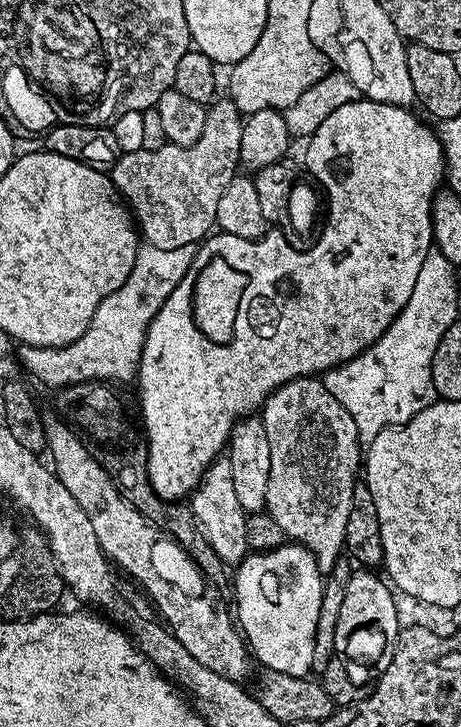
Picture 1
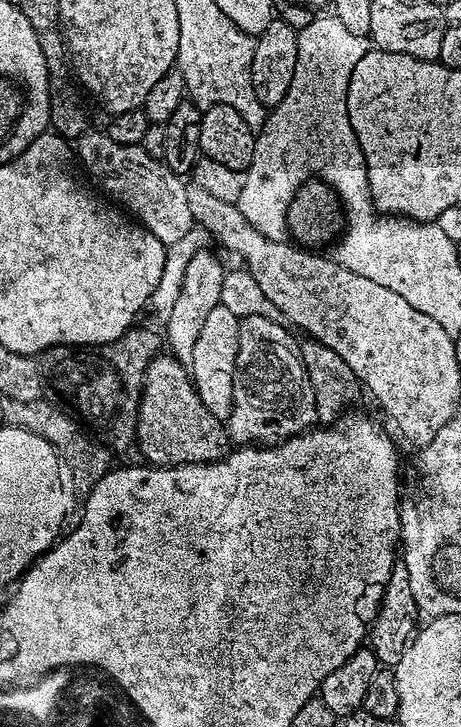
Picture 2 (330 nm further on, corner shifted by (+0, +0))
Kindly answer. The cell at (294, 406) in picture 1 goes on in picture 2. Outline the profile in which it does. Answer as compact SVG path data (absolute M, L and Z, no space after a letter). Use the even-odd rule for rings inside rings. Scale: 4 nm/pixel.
M248 316L240 321L238 358L234 374L234 402L226 421L229 441L236 446L275 446L282 440L299 436L317 423L314 390L310 386L308 371L300 360L299 351L291 348L289 329L267 318Z

